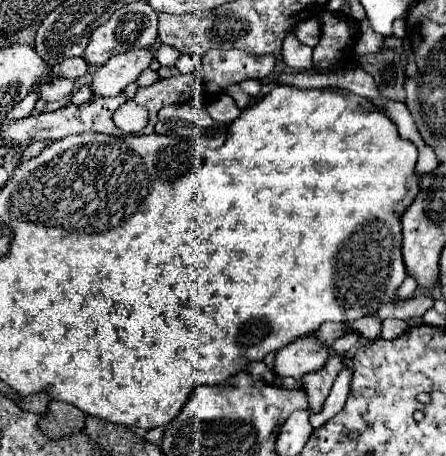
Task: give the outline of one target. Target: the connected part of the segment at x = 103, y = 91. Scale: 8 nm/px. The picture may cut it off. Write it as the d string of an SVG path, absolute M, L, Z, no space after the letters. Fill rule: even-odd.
M137 50L129 54L117 54L117 58L109 58L109 62L99 66L93 74L93 94L101 98L117 96L127 84L137 80L141 70L145 70L151 60L151 50Z

